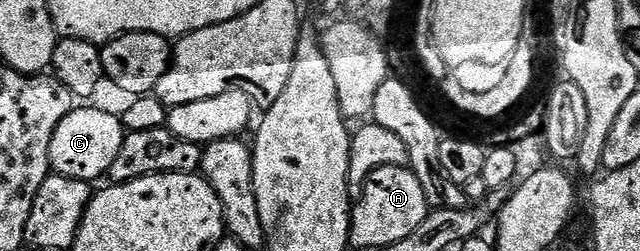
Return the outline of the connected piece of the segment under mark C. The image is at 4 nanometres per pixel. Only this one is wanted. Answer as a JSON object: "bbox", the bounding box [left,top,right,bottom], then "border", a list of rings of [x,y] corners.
{"bbox":[51,105,125,179],"border":[[[88,105],[76,106],[57,125],[51,142],[51,170],[70,179],[103,179],[121,150],[125,128],[122,118],[101,113]]]}

